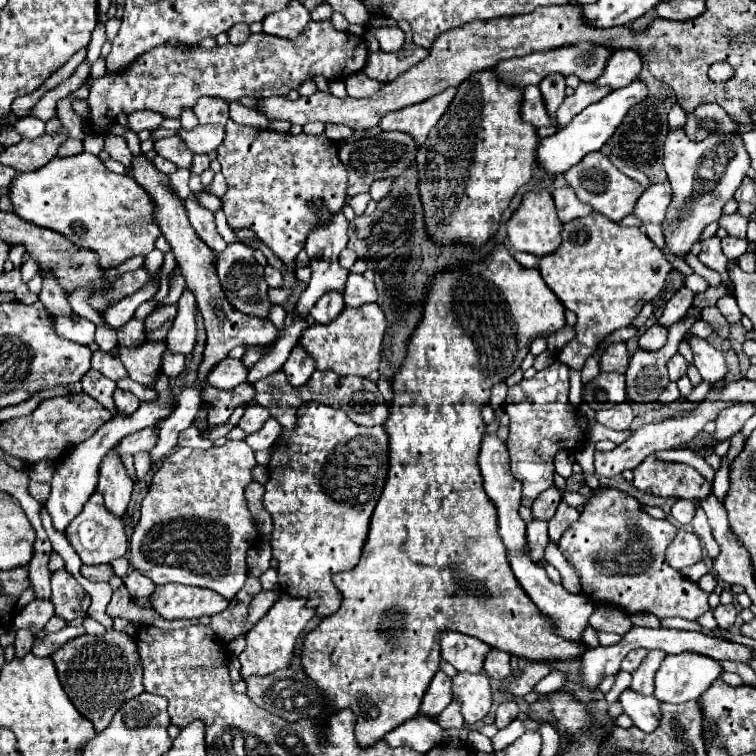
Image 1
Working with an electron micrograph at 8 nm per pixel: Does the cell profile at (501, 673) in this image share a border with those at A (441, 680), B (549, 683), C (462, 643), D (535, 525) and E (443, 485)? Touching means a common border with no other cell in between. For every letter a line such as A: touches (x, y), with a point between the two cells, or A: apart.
A: apart
B: apart
C: touches (484, 660)
D: apart
E: touches (502, 650)

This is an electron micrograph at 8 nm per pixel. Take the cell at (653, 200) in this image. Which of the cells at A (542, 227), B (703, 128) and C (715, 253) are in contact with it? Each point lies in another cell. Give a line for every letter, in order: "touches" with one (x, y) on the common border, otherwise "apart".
A: apart
B: apart
C: apart

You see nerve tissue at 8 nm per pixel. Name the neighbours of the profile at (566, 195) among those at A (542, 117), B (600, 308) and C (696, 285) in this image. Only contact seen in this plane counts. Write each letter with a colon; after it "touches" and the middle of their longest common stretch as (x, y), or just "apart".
A: apart
B: touches (577, 217)
C: apart

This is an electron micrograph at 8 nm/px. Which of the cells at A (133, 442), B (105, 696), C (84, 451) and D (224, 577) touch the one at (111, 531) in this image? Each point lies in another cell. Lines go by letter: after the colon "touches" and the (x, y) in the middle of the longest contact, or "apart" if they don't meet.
A: apart
B: apart
C: touches (79, 512)
D: touches (128, 547)

